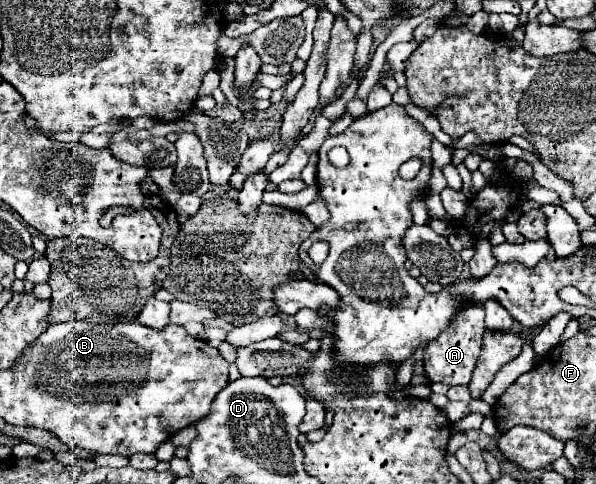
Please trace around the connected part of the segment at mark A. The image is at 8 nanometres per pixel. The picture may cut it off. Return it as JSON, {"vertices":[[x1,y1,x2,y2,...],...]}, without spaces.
{"vertices":[[472,305,470,309,464,309,458,315,458,321,450,323,450,329,444,329,438,339,430,341,430,345,426,345,426,353,424,353,424,367,426,367,426,375,430,377,430,381,440,381,446,385,468,385,470,377,474,373,476,361,480,357,482,351,482,337,484,337,484,307,482,305]]}

